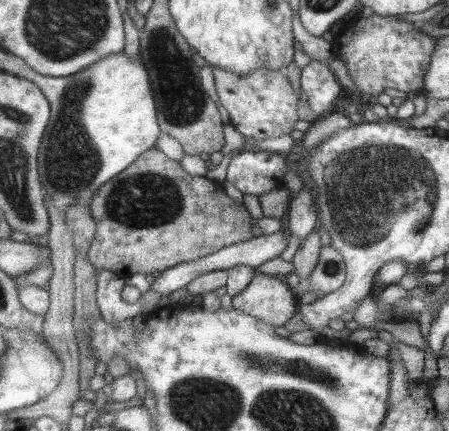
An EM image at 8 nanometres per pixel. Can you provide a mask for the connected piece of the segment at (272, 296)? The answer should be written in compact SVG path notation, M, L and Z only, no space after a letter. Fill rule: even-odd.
M260 275L232 298L232 305L244 314L278 328L294 317L300 301L284 277Z

